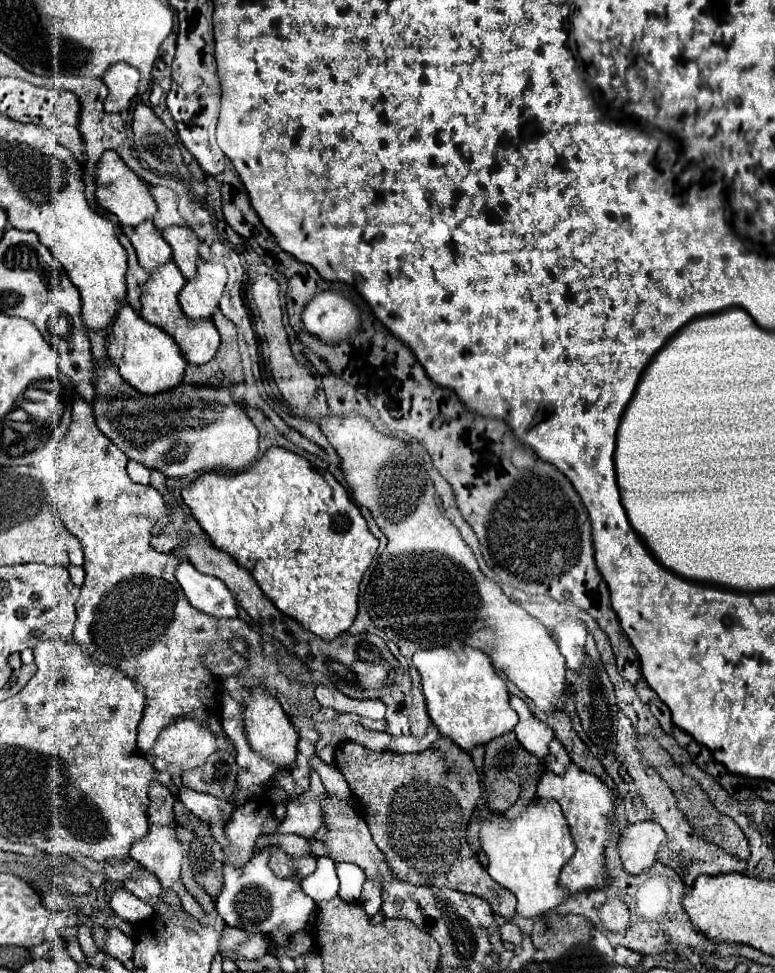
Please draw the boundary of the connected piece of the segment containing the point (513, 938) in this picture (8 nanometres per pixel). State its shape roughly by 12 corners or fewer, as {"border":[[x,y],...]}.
{"border":[[515,923],[499,925],[501,941],[521,943],[521,929]]}

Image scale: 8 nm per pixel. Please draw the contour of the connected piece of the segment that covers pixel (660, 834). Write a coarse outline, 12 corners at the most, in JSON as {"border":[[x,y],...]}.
{"border":[[653,821],[627,825],[619,839],[623,869],[655,863],[665,831]]}

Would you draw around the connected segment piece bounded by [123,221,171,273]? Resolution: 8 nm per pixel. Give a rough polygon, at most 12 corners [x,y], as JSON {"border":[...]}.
{"border":[[153,221],[123,227],[147,273],[171,259]]}

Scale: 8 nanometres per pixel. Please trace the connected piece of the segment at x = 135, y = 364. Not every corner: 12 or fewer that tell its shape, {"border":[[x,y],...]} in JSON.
{"border":[[123,305],[107,355],[141,393],[181,385],[177,343]]}

